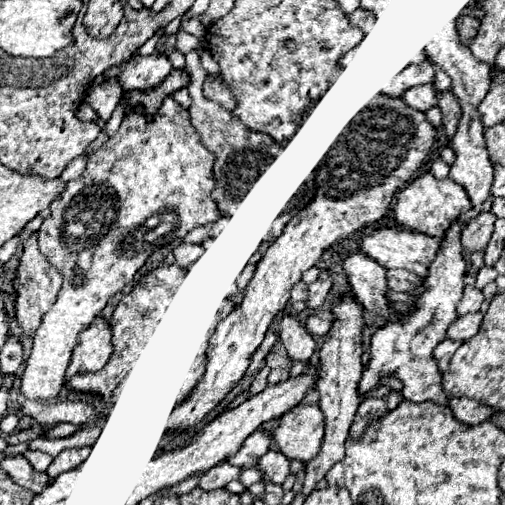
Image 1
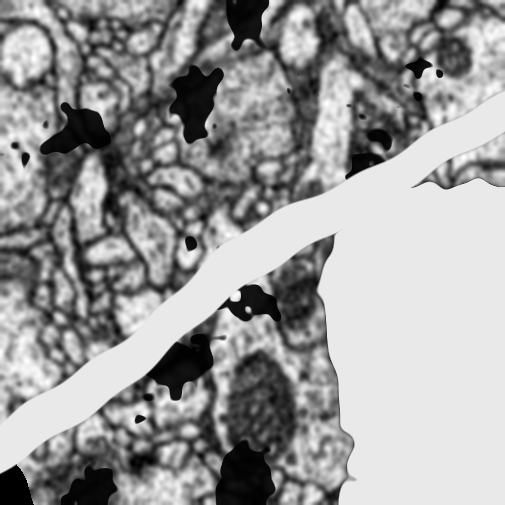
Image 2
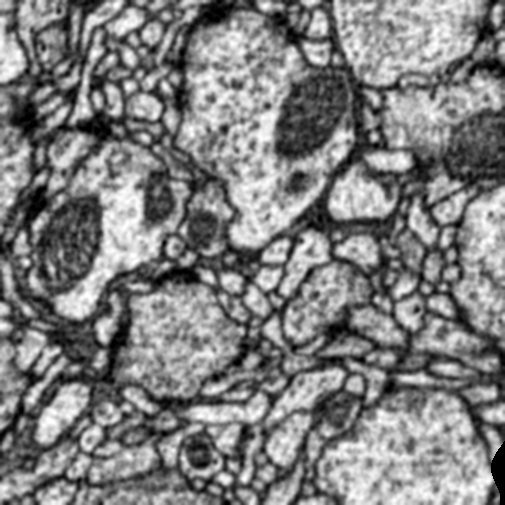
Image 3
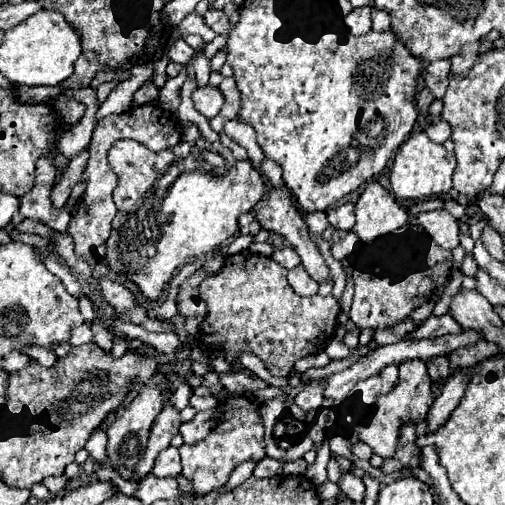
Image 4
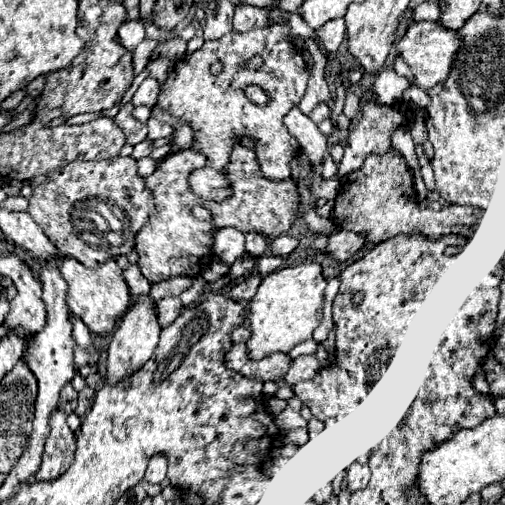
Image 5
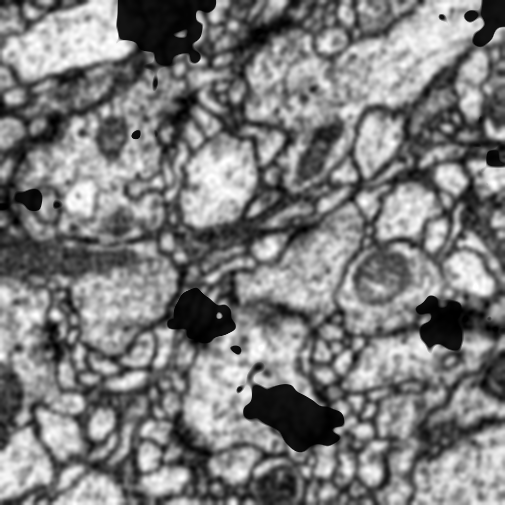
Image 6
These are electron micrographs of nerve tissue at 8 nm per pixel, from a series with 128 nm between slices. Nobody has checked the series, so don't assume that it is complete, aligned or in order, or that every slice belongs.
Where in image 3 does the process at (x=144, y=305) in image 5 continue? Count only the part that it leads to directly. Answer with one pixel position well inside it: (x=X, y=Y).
(x=313, y=249)

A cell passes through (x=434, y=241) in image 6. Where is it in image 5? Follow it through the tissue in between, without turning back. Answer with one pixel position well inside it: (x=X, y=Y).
(x=51, y=357)

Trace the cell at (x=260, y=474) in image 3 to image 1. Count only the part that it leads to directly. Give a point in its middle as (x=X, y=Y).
(x=274, y=467)

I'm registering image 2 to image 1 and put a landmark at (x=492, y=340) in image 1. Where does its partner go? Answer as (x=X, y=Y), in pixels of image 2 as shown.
(x=28, y=295)

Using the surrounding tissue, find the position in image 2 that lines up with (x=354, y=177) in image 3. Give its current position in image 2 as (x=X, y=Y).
(x=187, y=400)

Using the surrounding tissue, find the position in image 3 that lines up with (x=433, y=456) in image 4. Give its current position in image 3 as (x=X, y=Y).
(x=346, y=487)

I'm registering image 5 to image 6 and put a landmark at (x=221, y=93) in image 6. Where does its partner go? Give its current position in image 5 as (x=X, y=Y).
(x=278, y=397)

